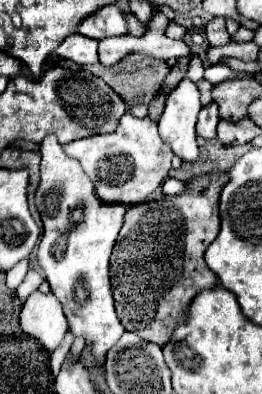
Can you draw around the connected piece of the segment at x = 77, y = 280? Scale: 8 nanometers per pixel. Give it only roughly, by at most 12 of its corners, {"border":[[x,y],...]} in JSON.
{"border":[[40,144],[38,262],[92,366],[124,334],[108,260],[126,206]]}

